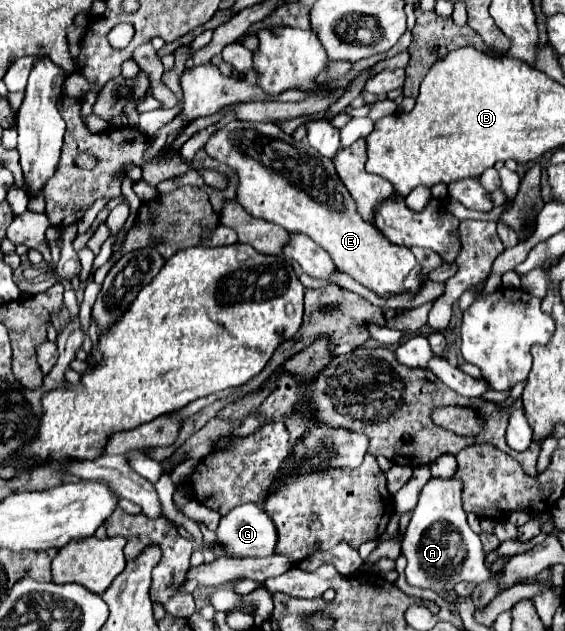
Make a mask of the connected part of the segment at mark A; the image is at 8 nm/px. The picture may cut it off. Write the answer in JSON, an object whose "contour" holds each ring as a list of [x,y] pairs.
{"contour":[[[455,476],[431,478],[425,484],[401,544],[401,552],[407,558],[405,578],[411,586],[439,592],[439,590],[451,590],[459,582],[481,584],[491,578],[491,572],[485,566],[481,540],[467,524],[461,492],[463,484]]]}

